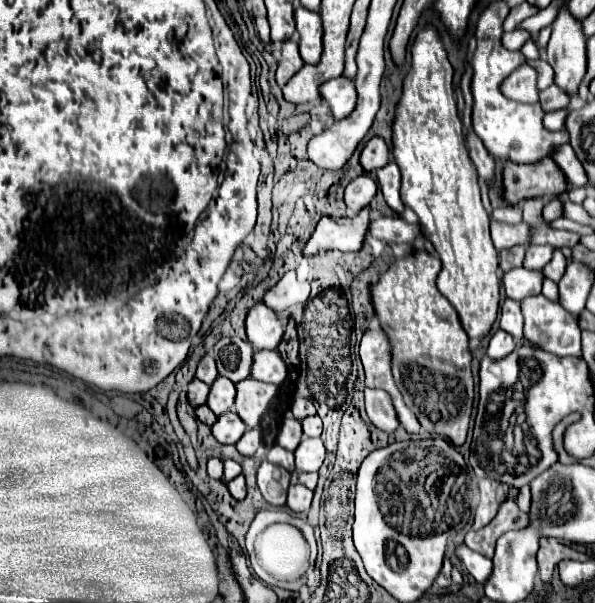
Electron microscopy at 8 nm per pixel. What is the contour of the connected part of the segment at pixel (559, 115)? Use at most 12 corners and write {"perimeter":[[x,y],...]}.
{"perimeter":[[566,110],[550,112],[544,116],[544,126],[548,130],[562,128]]}

